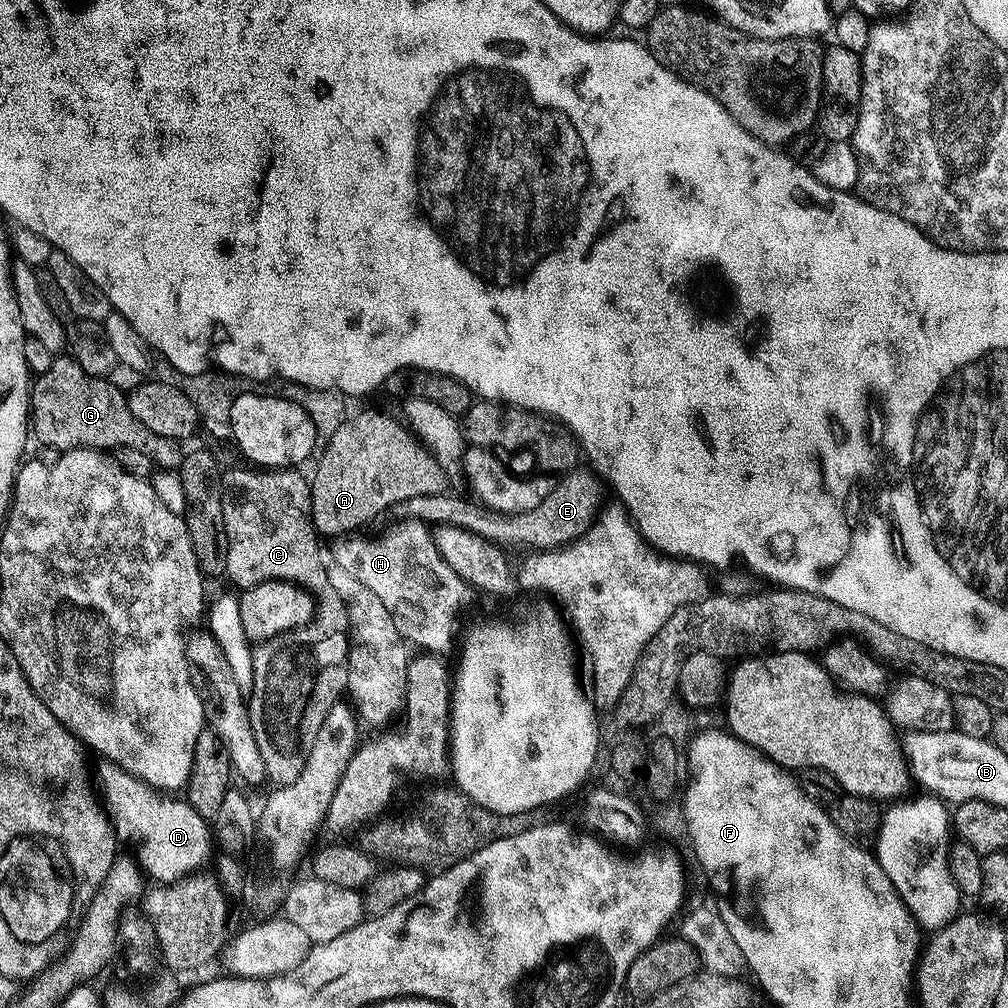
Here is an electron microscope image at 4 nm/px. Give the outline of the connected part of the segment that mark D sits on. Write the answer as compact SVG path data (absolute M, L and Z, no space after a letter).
M112 766L107 769L108 777L104 780L104 792L108 795L106 800L106 811L114 825L114 831L121 841L129 840L132 844L140 847L138 863L153 881L168 884L187 877L194 868L208 856L208 844L210 848L210 824L203 820L192 807L187 799L167 800L167 795L161 794L150 784L145 784L138 777L132 776L128 772L123 772L120 768Z

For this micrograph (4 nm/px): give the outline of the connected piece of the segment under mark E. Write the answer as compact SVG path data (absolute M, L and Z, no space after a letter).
M583 468L571 469L565 473L554 485L550 494L542 500L536 508L528 512L514 515L494 515L475 501L466 502L458 494L440 493L438 495L419 495L407 501L409 515L427 524L458 525L467 533L486 537L499 544L514 541L534 546L536 550L552 550L560 548L577 539L588 531L593 521L599 515L604 500L604 490L601 482L588 470Z

